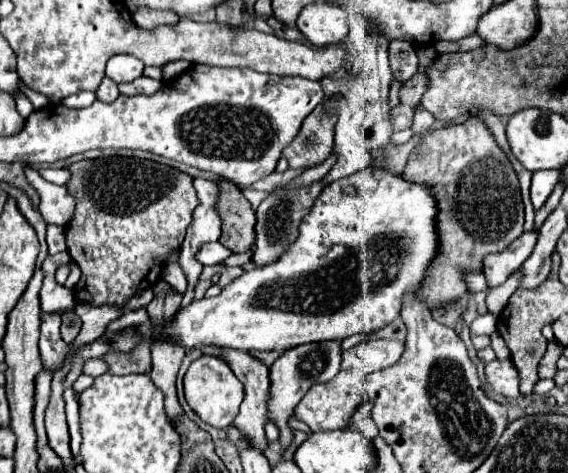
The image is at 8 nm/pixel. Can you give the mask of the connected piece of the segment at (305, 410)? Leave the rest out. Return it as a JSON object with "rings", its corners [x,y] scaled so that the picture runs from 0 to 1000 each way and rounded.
{"rings":[[[655,717],[655,721],[641,721],[641,725],[606,742],[595,793],[577,810],[553,814],[535,835],[535,844],[518,865],[521,886],[535,890],[553,915],[585,911],[585,907],[609,907],[620,877],[623,877],[623,869],[641,848],[641,822],[637,822],[641,793],[687,776],[690,767],[697,767],[704,759],[708,742],[711,742],[711,725],[694,721],[694,717],[690,721],[683,721],[683,717]]]}

